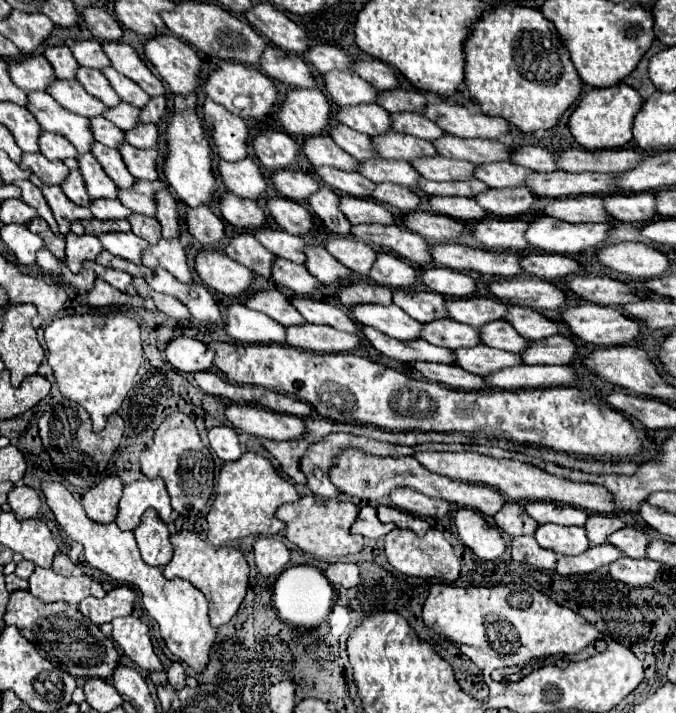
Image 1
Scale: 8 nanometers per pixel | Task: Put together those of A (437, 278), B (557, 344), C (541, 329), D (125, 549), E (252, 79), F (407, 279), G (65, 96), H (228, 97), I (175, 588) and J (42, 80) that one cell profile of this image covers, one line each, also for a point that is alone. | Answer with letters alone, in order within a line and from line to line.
A
B
C
D I
E H
F
G
J

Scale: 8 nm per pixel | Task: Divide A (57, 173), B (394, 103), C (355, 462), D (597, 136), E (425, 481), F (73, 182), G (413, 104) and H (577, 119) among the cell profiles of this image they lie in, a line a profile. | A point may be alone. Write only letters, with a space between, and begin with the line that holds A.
A
B G
C E
D H
F

